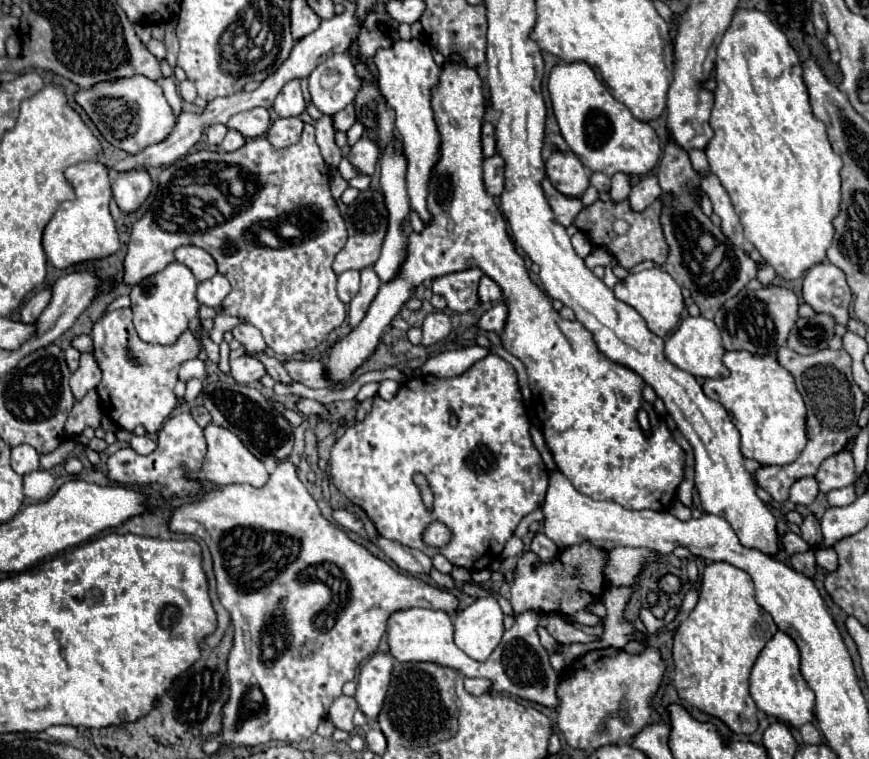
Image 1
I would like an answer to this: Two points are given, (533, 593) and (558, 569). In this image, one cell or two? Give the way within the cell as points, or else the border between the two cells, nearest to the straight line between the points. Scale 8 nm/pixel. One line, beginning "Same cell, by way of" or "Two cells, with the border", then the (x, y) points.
Same cell, by way of (547, 583)

